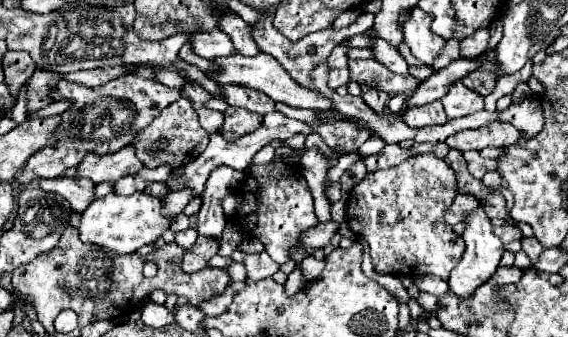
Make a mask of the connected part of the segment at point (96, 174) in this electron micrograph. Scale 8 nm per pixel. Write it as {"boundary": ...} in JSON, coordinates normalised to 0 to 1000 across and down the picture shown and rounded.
{"boundary":[[[225,430],[194,460],[155,460],[141,490],[134,525],[158,525],[165,543],[208,537],[218,519],[243,513],[250,478],[236,466],[236,430]]]}

